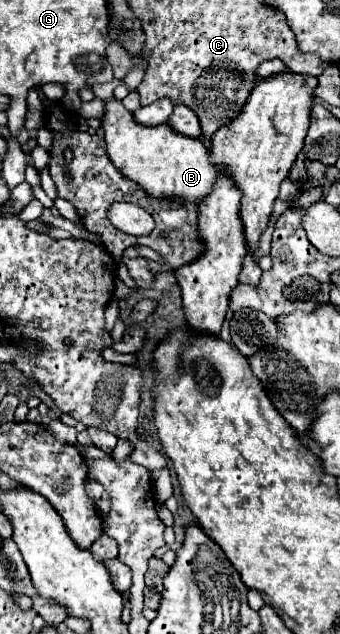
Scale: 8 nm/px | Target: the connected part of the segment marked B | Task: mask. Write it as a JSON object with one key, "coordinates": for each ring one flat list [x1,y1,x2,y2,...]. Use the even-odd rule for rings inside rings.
{"coordinates":[[116,98,106,100,106,106,102,128,106,132,104,140,108,146,108,156,114,166,146,190,146,194,152,194,152,198,172,198,200,204,214,190,216,170,208,158,208,148,200,140,184,138,168,128,168,124,154,128,140,126,134,122,132,112,126,110]]}

